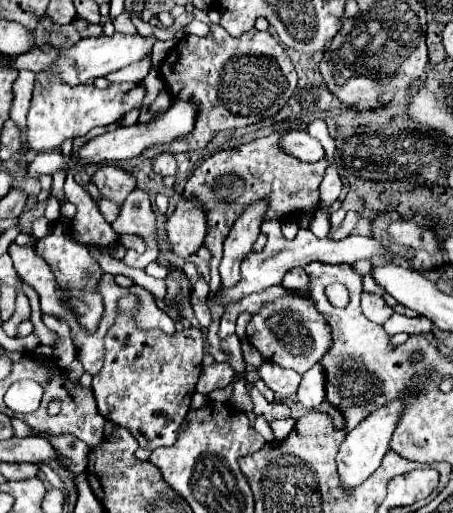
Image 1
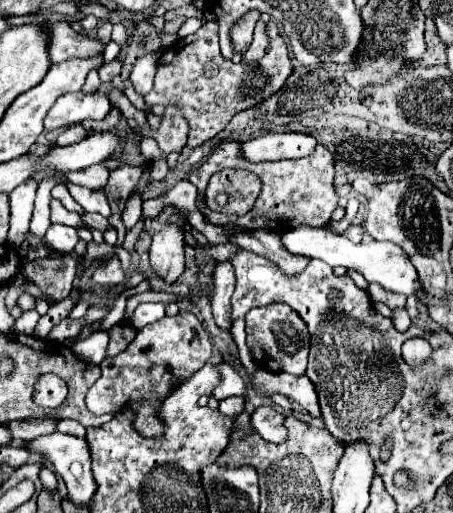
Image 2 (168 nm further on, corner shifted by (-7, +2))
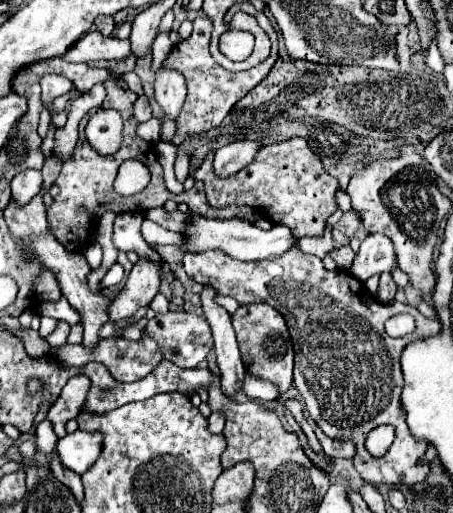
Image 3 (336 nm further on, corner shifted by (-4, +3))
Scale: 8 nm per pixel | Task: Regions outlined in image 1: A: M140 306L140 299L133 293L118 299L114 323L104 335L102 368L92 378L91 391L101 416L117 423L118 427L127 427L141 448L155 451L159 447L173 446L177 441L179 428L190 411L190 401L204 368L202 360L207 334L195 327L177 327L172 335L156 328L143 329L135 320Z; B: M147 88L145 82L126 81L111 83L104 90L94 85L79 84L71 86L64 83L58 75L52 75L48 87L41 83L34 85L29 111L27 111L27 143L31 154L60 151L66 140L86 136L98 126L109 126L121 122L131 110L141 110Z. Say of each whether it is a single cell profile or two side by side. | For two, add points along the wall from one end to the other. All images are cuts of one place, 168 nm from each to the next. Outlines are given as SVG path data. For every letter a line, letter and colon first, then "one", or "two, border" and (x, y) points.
A: one
B: one

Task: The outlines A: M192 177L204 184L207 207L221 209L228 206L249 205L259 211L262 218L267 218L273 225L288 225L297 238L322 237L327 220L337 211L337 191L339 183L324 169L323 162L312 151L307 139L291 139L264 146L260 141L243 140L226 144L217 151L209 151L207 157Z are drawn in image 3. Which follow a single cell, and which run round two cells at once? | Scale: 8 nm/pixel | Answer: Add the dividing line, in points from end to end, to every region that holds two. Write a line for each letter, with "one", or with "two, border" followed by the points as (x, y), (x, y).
A: two, border (263, 145), (248, 164), (224, 177), (213, 170), (212, 161), (216, 151)

